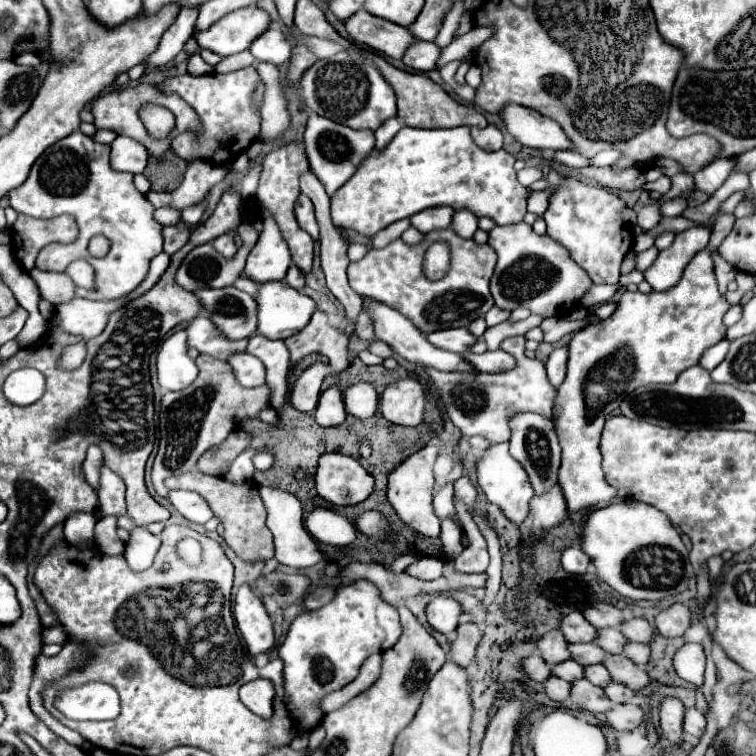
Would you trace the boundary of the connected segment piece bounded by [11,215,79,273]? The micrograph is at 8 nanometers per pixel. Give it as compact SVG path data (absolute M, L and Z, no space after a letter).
M19 215L11 227L11 249L21 267L31 273L33 261L43 245L49 243L71 243L79 235L75 219L71 215L59 215L49 220L31 219Z

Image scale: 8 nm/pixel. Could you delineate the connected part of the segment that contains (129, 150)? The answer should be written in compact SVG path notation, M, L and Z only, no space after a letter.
M119 135L111 143L111 167L115 171L129 171L133 175L143 173L147 159L149 159L147 149L131 137Z

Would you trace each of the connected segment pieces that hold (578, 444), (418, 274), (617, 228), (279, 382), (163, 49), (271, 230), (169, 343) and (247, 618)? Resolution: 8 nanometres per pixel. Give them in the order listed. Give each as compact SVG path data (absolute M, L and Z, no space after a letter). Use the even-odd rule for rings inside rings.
M731 213L717 215L707 249L699 251L689 261L675 287L663 293L651 291L647 295L623 291L609 319L587 325L573 335L569 343L567 377L557 389L553 409L553 423L563 449L559 485L569 513L615 499L617 491L607 485L603 477L599 441L605 419L621 405L623 397L649 383L675 383L679 373L699 363L707 347L725 337L723 315L731 303L717 289L711 249L721 245L731 233L733 223L735 217ZM589 397L597 397L597 403L589 405Z
M451 227L431 231L419 241L419 245L407 245L403 239L395 239L383 249L371 249L361 261L349 265L349 283L359 295L383 301L399 313L403 313L421 333L431 333L451 327L467 327L473 319L485 317L493 307L489 293L489 279L497 263L497 253L485 243L479 245L473 239L461 239ZM443 239L451 245L451 271L441 281L429 281L423 277L423 253L427 245Z
M565 177L561 185L553 187L543 219L547 223L547 235L569 251L571 259L587 271L593 283L619 283L619 265L635 241L633 227L621 217L625 207L627 203L615 191L575 177Z
M253 335L247 343L247 353L253 353L267 367L267 385L271 387L271 407L279 409L289 401L287 375L289 375L289 351L283 341L271 341L263 335Z
M181 9L173 25L163 33L159 47L151 53L151 57L147 57L143 65L147 69L157 69L171 63L177 57L177 53L183 49L187 39L191 37L195 19L197 19L197 9Z
M257 209L257 213L263 221L263 233L247 257L245 273L257 283L279 281L291 265L291 253L271 213L267 213L267 209Z
M183 329L175 331L169 339L163 341L157 355L159 385L163 389L179 391L195 381L199 371L187 349L187 333Z
M241 585L237 595L235 595L235 621L239 631L243 633L243 639L247 643L249 653L261 655L267 653L273 643L273 623L271 617L267 615L261 599L251 591L249 585Z

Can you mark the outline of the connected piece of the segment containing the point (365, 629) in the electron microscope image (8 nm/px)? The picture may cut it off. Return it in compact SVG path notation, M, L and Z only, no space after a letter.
M355 581L353 585L341 587L337 597L329 605L325 605L317 611L301 613L291 623L287 639L279 647L279 657L285 663L285 689L287 689L285 703L291 711L291 717L295 721L299 721L297 727L303 731L313 729L317 725L315 721L321 719L319 701L325 695L351 683L359 675L359 667L369 655L373 655L377 651L379 653L387 651L391 645L395 645L395 641L399 641L399 637L401 637L401 623L399 623L397 609L393 605L387 605L385 601L381 601L377 587L369 581Z

